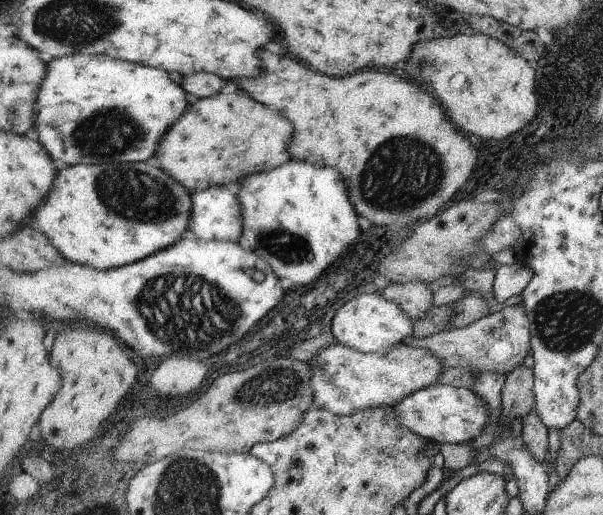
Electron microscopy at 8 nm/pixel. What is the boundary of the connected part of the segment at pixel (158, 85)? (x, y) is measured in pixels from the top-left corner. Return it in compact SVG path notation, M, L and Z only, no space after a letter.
M74 54L56 59L50 65L50 77L45 79L37 107L38 138L61 167L102 164L102 161L110 163L112 159L124 163L148 161L190 105L185 87L174 83L166 69L121 60L108 54Z

